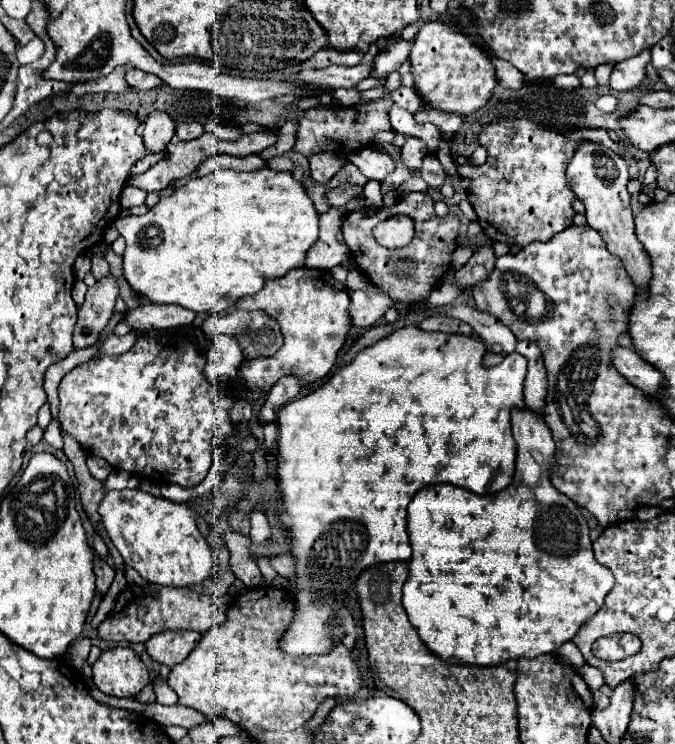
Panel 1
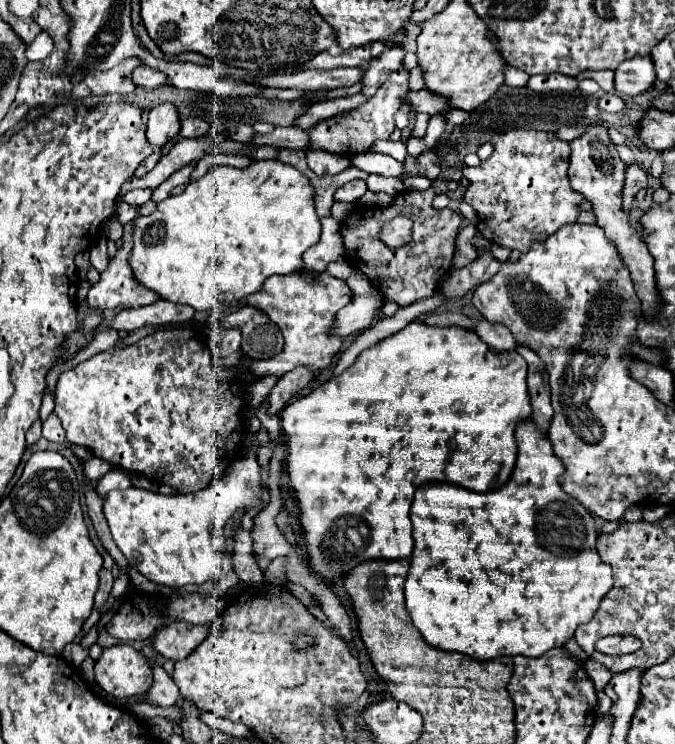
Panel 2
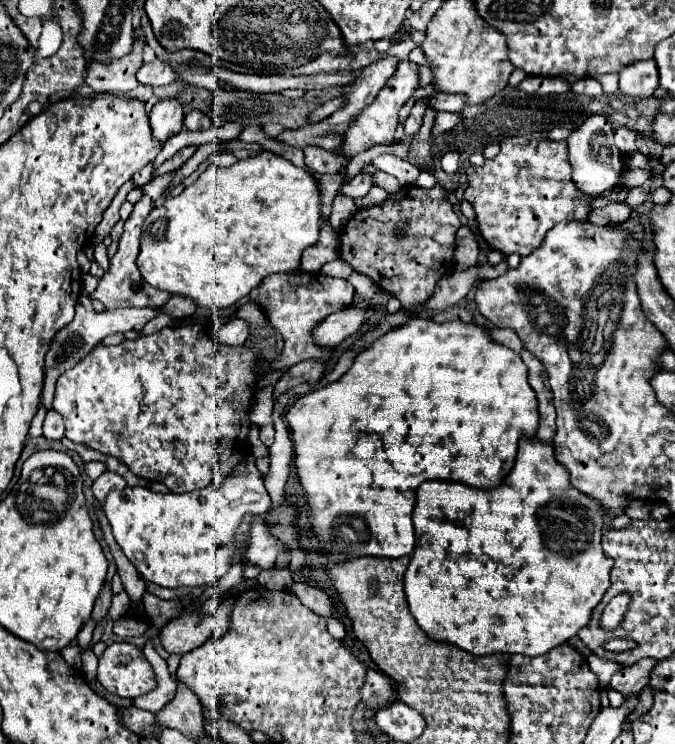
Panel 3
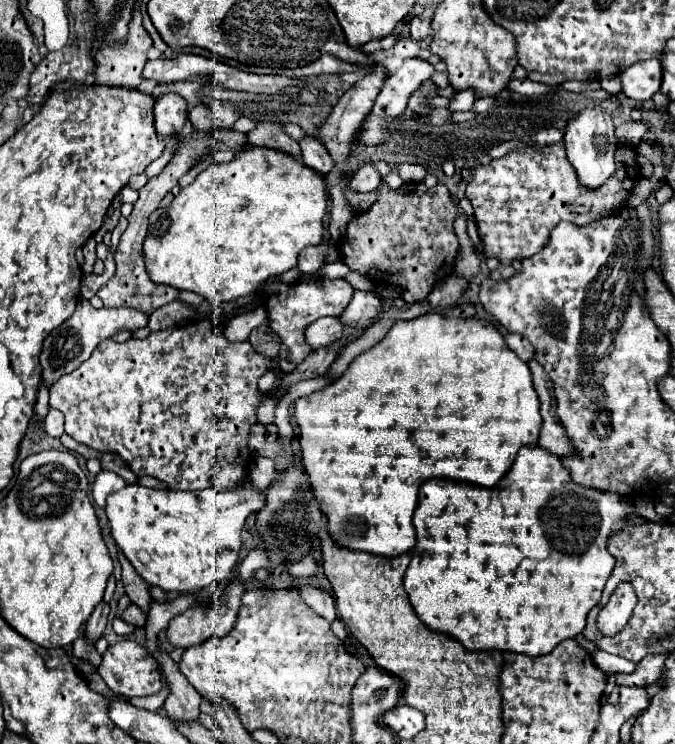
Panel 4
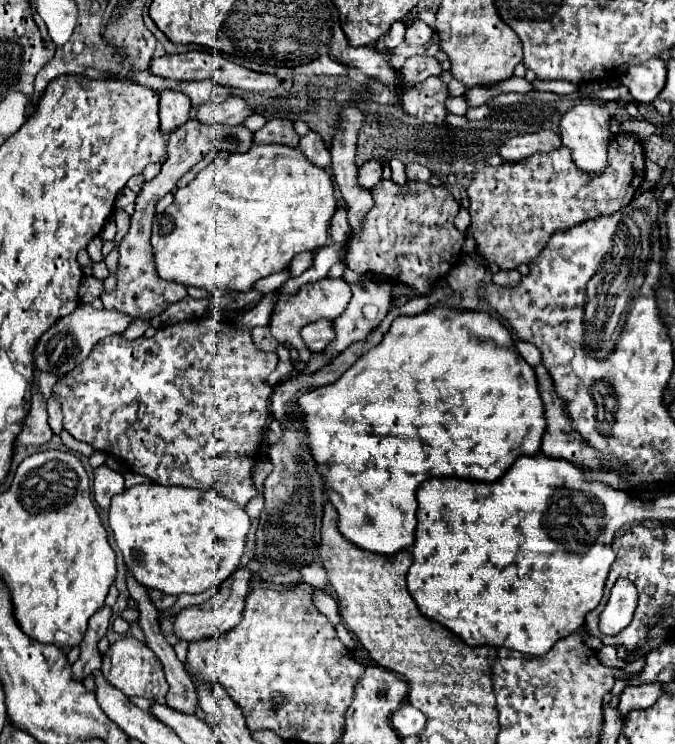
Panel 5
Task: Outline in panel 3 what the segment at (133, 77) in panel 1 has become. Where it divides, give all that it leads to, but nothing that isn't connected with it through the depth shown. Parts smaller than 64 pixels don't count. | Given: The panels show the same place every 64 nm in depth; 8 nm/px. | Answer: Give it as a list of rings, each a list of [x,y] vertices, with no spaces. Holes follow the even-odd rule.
[[[154,60],[154,62],[150,62],[150,64],[144,64],[144,66],[136,72],[136,80],[138,80],[140,84],[152,86],[152,88],[170,84],[170,82],[174,82],[176,78],[178,78],[178,76],[176,76],[174,68],[168,66],[168,64],[164,64],[164,62],[160,62],[160,60]]]

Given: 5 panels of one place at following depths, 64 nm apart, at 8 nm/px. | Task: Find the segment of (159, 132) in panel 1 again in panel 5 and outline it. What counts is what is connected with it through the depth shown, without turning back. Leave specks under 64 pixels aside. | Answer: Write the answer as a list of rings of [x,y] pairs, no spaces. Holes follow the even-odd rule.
[[[162,90],[158,116],[160,116],[160,130],[164,134],[174,132],[176,126],[190,120],[190,98],[176,90]]]

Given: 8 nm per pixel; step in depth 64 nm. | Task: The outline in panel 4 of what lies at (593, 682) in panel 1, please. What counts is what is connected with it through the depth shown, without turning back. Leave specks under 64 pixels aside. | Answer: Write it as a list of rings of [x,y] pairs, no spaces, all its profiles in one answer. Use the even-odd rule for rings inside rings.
[[[596,650],[592,654],[592,662],[596,664],[596,668],[604,670],[606,674],[616,674],[616,672],[626,672],[630,674],[634,670],[634,662],[626,660],[626,658],[620,658],[620,656],[614,656],[614,654],[608,654],[608,652],[602,652],[602,650]]]

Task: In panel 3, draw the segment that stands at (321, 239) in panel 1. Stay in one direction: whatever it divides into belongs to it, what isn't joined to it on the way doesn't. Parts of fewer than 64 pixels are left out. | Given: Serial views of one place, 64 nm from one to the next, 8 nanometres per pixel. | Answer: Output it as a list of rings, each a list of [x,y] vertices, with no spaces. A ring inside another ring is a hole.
[[[324,222],[320,228],[318,244],[304,250],[300,270],[318,274],[326,262],[336,260],[336,258],[340,258],[340,234],[328,222]]]

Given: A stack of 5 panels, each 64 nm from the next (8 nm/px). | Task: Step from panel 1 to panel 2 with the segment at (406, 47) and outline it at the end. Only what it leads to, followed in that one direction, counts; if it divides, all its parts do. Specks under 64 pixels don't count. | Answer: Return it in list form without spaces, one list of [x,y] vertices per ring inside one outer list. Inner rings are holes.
[[[400,46],[388,48],[378,58],[370,60],[370,64],[364,70],[364,78],[362,78],[364,82],[362,92],[366,96],[372,96],[386,82],[386,78],[402,66],[402,60],[404,60],[404,50]]]

